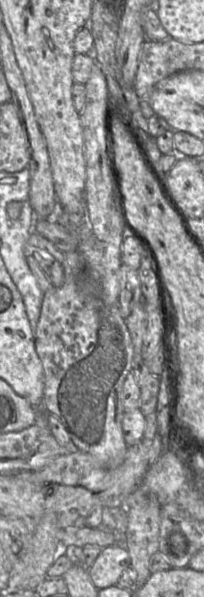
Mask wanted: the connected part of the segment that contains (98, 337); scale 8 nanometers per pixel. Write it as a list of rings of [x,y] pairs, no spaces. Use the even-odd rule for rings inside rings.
[[[93,236],[83,239],[77,250],[65,252],[62,262],[64,282],[60,287],[44,293],[34,339],[44,371],[45,410],[63,424],[77,452],[90,454],[104,467],[117,467],[124,460],[129,447],[122,430],[125,410],[120,402],[120,392],[132,370],[134,347],[125,319],[121,316],[120,303],[118,306],[107,307],[102,299],[102,257],[105,247],[105,242]]]

